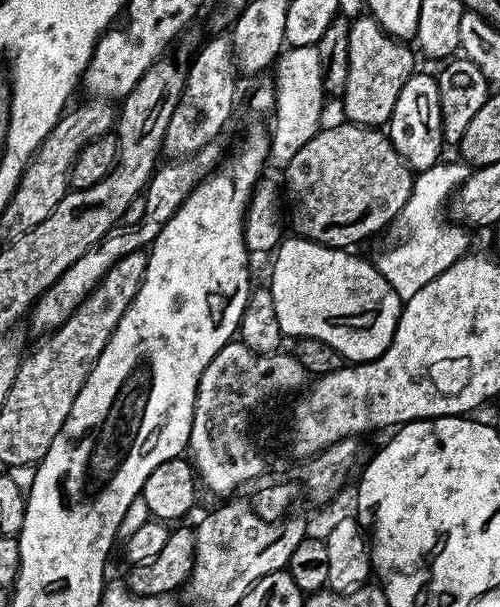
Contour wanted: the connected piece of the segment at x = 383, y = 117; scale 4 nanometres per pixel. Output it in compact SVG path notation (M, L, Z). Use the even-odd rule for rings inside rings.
M370 16L354 19L349 28L349 80L345 82L345 92L341 96L343 114L348 123L357 126L383 128L393 116L393 104L405 88L405 80L416 73L416 51L410 50L406 41L392 38L377 20Z

